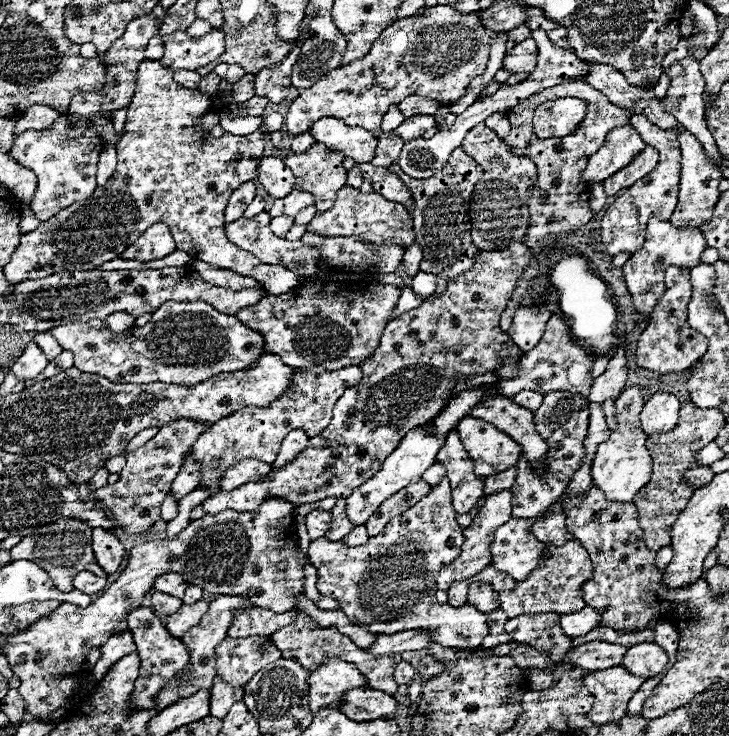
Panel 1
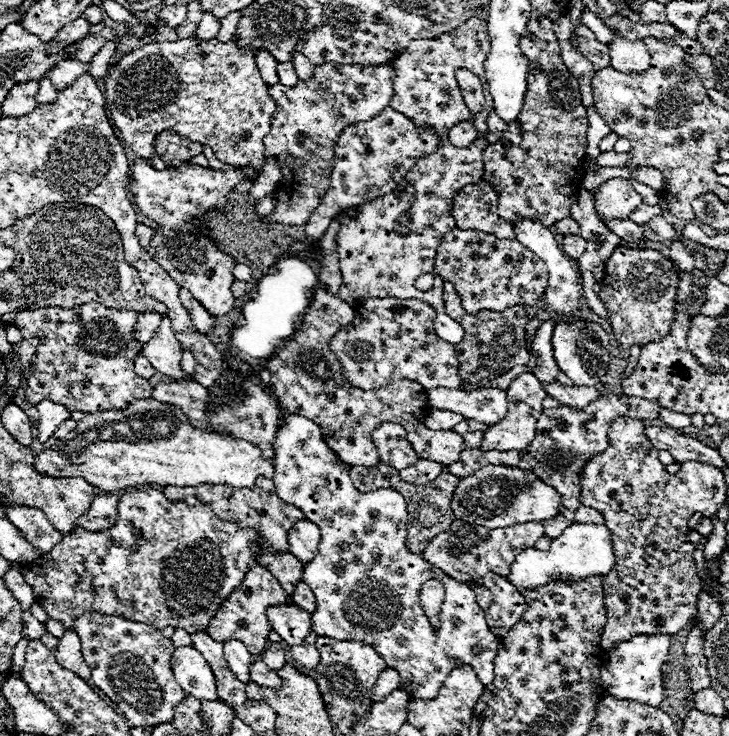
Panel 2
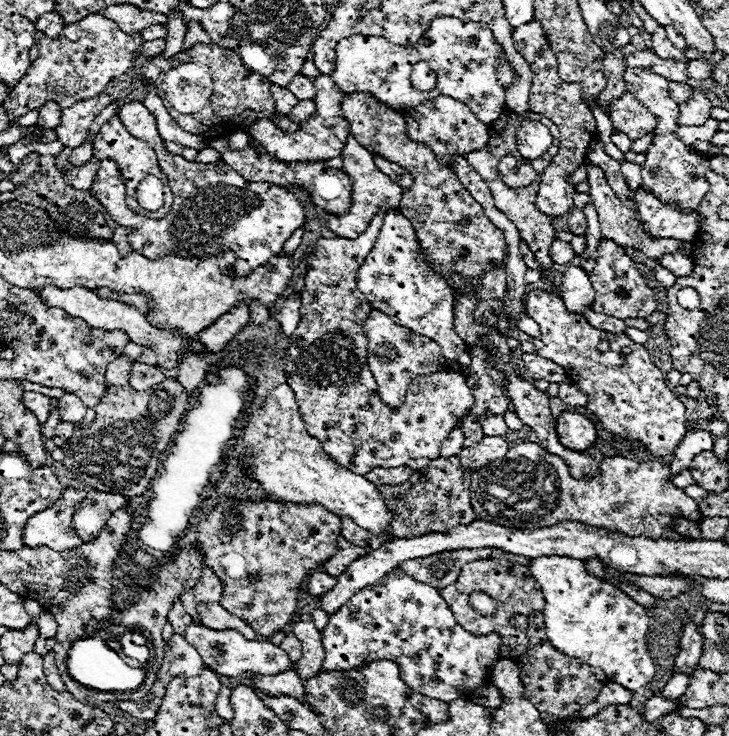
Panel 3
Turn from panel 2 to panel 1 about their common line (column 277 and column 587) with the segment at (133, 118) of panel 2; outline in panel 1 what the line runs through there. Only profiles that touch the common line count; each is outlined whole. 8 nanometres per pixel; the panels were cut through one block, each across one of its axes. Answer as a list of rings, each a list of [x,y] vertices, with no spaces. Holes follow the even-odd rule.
[[[558,98],[544,102],[534,112],[534,132],[540,138],[560,138],[578,130],[586,118],[588,104],[578,98]]]

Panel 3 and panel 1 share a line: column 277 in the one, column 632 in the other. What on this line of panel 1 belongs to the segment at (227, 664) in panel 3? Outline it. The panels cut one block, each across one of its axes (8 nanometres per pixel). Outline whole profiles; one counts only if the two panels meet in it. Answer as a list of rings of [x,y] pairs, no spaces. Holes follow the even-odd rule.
[[[640,642],[628,648],[628,652],[622,658],[622,666],[628,668],[628,672],[634,672],[636,676],[650,678],[662,672],[666,660],[666,652],[656,642]]]

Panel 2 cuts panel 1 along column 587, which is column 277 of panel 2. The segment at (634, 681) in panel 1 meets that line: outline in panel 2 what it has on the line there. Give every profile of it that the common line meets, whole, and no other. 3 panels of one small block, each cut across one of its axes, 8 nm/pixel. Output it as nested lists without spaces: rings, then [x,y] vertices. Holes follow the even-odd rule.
[[[262,660],[254,662],[250,666],[250,680],[256,682],[256,684],[262,684],[262,686],[268,686],[268,688],[278,688],[280,686],[278,674],[274,670],[270,670]]]

